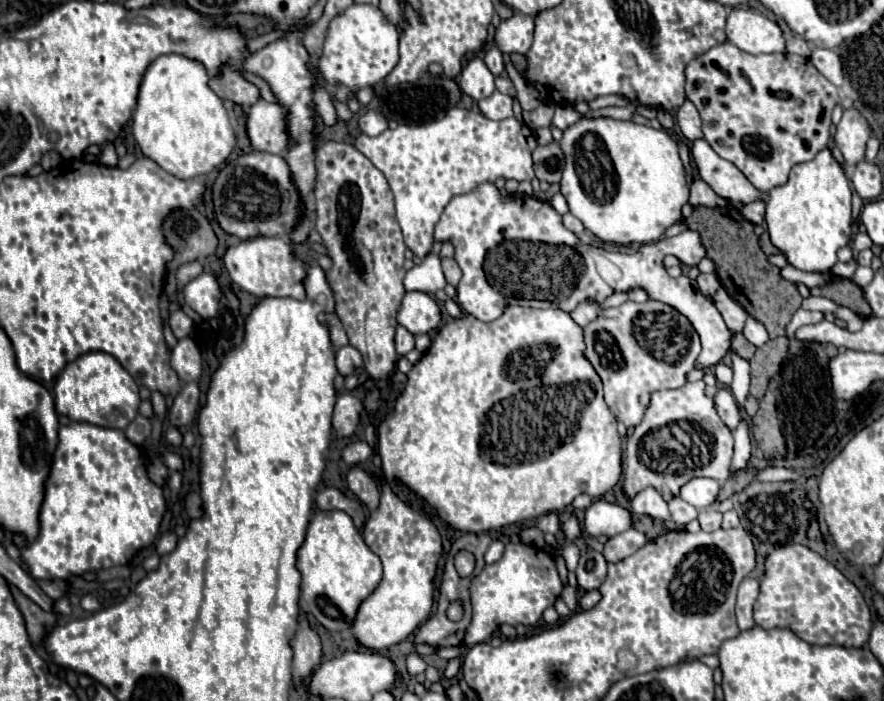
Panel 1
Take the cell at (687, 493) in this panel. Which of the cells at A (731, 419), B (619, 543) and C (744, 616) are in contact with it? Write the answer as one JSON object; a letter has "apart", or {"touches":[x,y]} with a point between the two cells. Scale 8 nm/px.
{"A":"apart","B":"apart","C":"apart"}

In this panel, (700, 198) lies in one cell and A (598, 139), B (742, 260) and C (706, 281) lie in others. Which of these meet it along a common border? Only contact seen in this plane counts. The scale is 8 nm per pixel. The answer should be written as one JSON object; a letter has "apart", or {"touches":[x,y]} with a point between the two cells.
{"A":{"touches":[688,194]},"B":{"touches":[711,207]},"C":"apart"}

